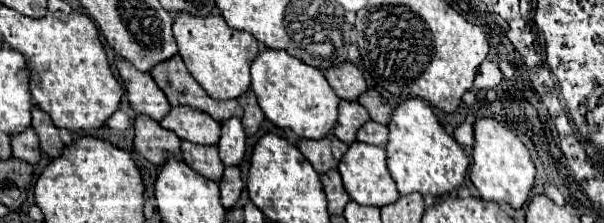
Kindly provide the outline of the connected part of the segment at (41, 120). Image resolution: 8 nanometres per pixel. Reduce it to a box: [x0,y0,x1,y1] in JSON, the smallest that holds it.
[32,107,64,159]

